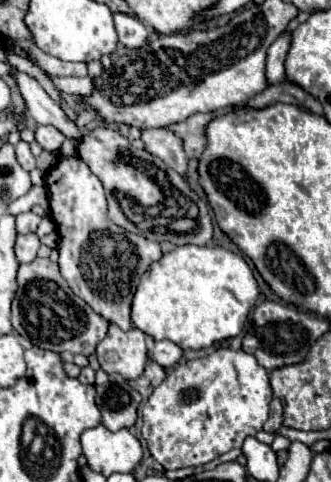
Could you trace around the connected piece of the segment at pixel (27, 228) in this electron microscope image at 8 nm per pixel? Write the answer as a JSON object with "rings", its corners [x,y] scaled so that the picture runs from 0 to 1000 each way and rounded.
{"rings":[[[73,440],[48,448],[48,477],[54,485],[85,485],[85,481],[109,481],[121,465],[121,448],[103,440]]]}

